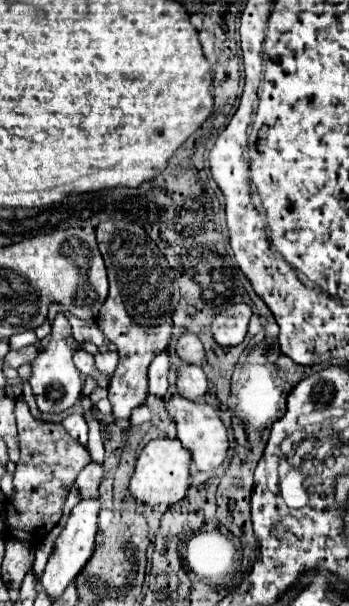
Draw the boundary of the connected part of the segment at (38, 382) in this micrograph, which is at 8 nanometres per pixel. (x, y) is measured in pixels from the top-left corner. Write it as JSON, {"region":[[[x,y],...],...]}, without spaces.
{"region":[[[56,314],[54,322],[52,322],[52,340],[50,344],[34,358],[32,362],[32,374],[28,378],[36,404],[40,408],[42,414],[64,414],[68,408],[74,406],[74,402],[78,400],[80,392],[82,392],[82,378],[72,362],[72,348],[66,344],[66,336],[70,334],[70,324],[68,318],[64,314]]]}

